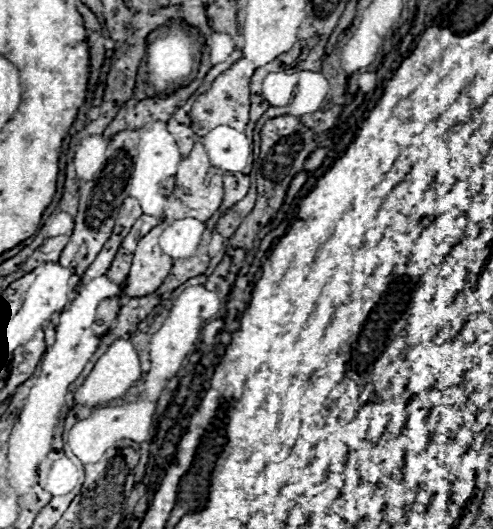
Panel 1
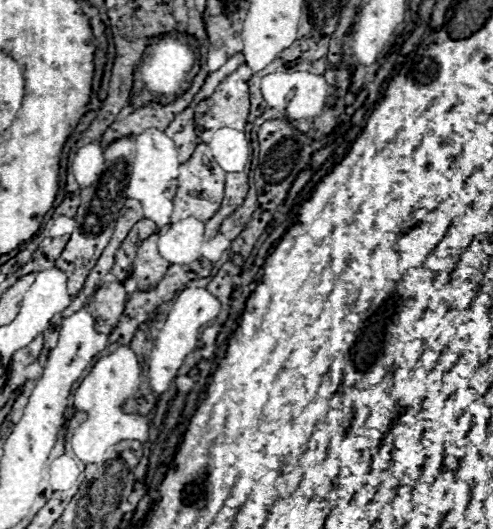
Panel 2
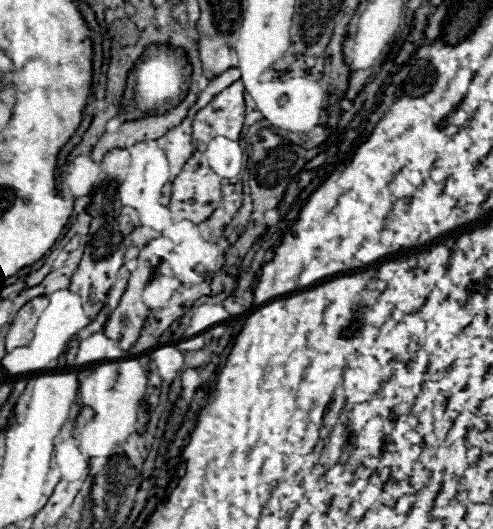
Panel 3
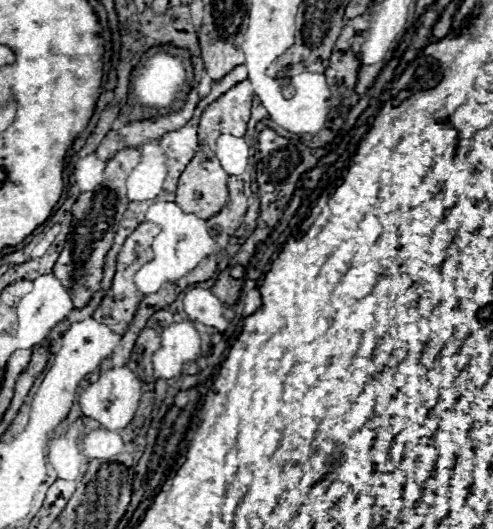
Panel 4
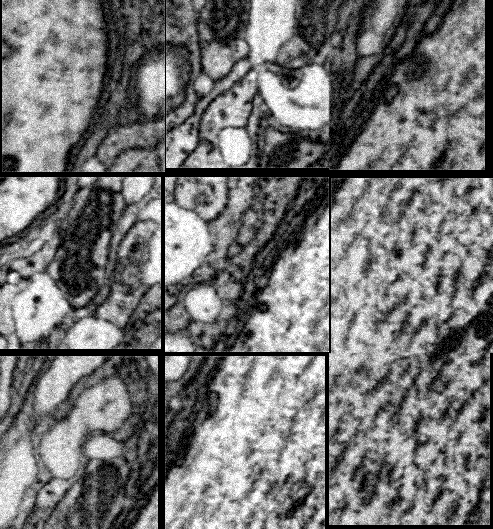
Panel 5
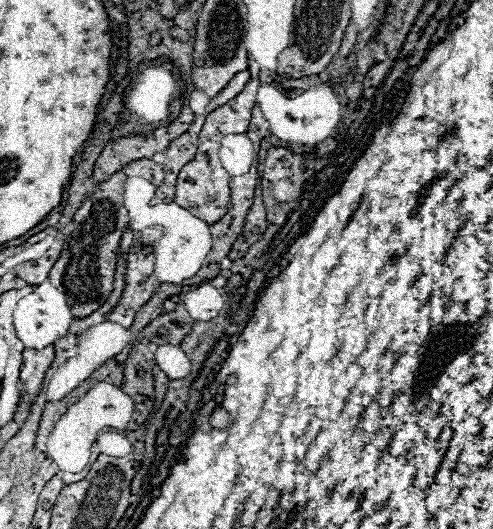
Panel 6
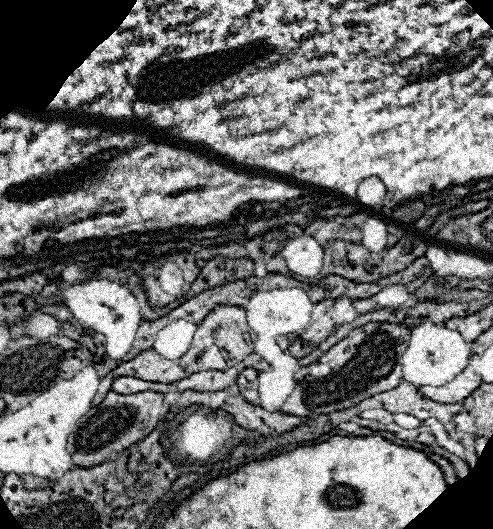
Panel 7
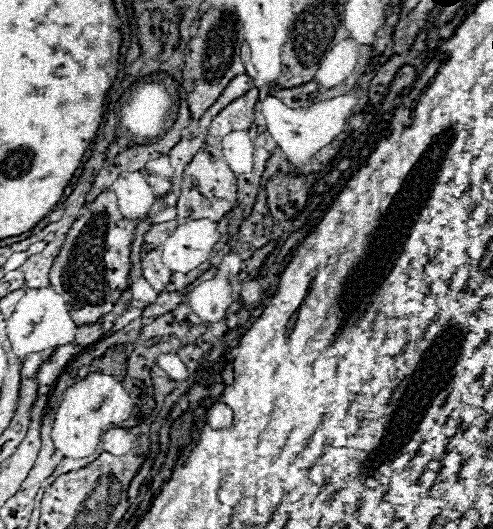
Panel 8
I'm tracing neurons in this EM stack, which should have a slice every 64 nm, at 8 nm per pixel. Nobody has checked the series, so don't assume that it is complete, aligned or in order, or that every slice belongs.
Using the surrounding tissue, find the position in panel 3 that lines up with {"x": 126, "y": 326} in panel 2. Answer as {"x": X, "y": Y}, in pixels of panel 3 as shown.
{"x": 140, "y": 341}

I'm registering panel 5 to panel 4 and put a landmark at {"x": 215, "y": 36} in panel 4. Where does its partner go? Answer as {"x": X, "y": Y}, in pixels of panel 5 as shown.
{"x": 216, "y": 27}

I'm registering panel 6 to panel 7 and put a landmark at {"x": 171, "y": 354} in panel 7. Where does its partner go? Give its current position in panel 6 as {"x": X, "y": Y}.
{"x": 229, "y": 139}

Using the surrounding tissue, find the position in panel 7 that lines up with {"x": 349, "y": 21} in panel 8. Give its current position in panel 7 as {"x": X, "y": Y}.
{"x": 3, "y": 348}

